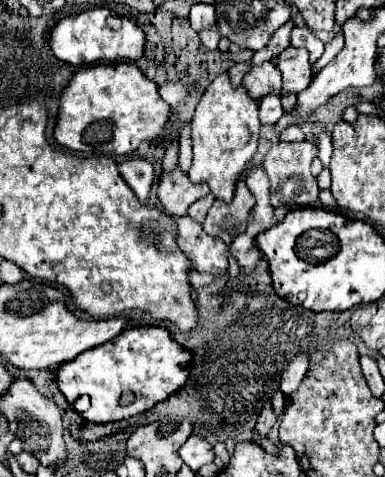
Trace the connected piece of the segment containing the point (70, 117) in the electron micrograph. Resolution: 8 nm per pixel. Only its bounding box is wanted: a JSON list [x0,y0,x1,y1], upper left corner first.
[53,63,171,155]

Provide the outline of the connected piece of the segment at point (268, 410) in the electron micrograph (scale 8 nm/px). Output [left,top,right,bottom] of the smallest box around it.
[255,401,277,435]

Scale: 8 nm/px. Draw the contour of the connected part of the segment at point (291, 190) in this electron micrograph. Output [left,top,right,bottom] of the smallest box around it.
[263,141,319,209]

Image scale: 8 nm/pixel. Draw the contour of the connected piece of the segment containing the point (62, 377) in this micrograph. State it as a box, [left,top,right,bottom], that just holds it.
[55,327,189,423]

